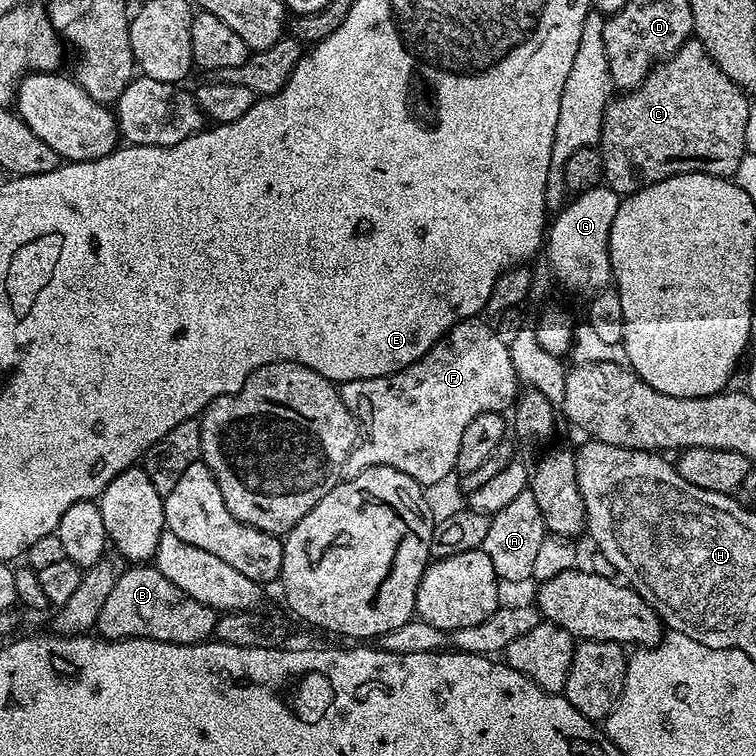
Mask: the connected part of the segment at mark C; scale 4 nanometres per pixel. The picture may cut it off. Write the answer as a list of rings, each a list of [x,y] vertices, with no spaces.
[[[688,39],[673,56],[657,64],[640,87],[609,100],[598,145],[604,163],[604,184],[619,194],[627,194],[687,172],[735,177],[738,162],[746,154],[744,143],[750,117],[749,103],[749,93],[722,74],[718,62],[710,58],[700,41]]]

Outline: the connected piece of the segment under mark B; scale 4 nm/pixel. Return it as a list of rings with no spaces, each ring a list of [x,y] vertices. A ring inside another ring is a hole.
[[[129,566],[98,614],[95,631],[105,640],[143,638],[171,644],[203,644],[216,631],[218,612],[183,593],[154,566]]]

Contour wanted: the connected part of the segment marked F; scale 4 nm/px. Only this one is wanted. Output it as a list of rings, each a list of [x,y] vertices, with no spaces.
[[[473,318],[454,325],[425,356],[410,366],[378,378],[343,381],[339,390],[344,405],[356,420],[360,435],[346,458],[343,475],[357,476],[362,474],[362,470],[370,470],[374,466],[390,466],[394,470],[402,470],[402,474],[410,474],[414,482],[429,486],[442,483],[448,475],[456,472],[462,434],[478,414],[504,414],[515,405],[518,381],[508,345],[502,342],[491,323],[483,324],[480,318]]]

